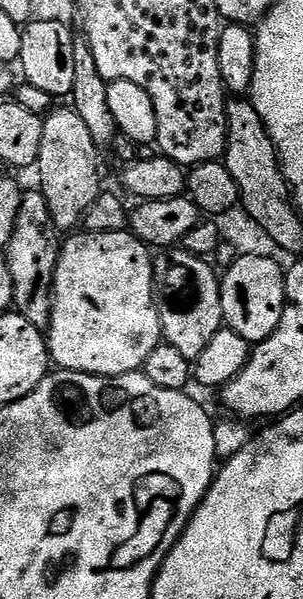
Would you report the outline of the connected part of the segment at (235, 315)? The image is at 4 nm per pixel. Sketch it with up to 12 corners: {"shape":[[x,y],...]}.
{"shape":[[239,255],[220,284],[224,326],[266,340],[284,311],[285,272]]}

